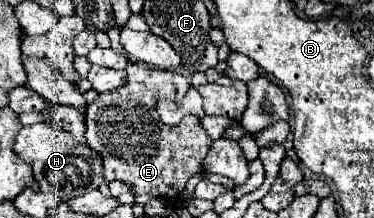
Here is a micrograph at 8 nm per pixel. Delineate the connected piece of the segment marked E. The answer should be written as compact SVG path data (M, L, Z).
M127 65L127 85L99 93L93 103L87 105L87 145L97 151L105 165L105 181L125 181L135 189L135 195L153 193L157 197L179 197L189 177L201 173L203 159L211 147L199 117L185 115L179 125L163 125L157 115L159 101L179 103L187 89L189 79L177 71L145 69L143 65Z

